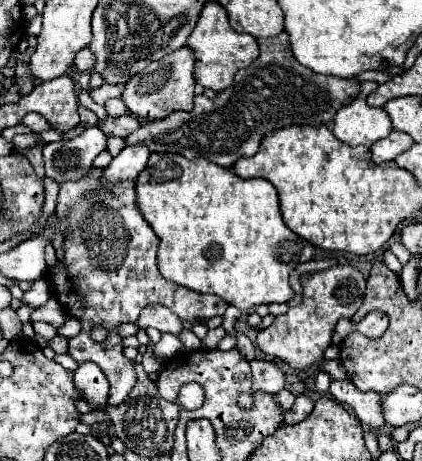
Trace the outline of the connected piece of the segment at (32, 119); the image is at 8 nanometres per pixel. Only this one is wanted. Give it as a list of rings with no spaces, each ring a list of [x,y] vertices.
[[[28,113],[24,119],[22,119],[24,125],[28,125],[32,129],[32,133],[42,133],[42,131],[48,131],[50,129],[50,123],[40,117],[38,113]]]

